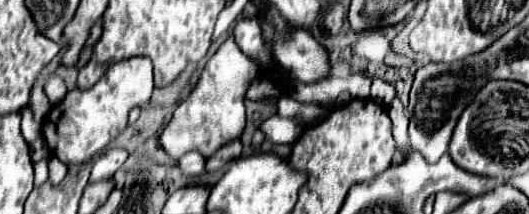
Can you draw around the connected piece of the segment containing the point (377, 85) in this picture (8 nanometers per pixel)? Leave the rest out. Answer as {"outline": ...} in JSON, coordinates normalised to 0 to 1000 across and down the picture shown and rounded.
{"outline":[[[709,364],[703,388],[699,458],[713,481],[713,472],[728,495],[733,495],[749,453],[749,421],[745,397],[730,383],[718,364]]]}

